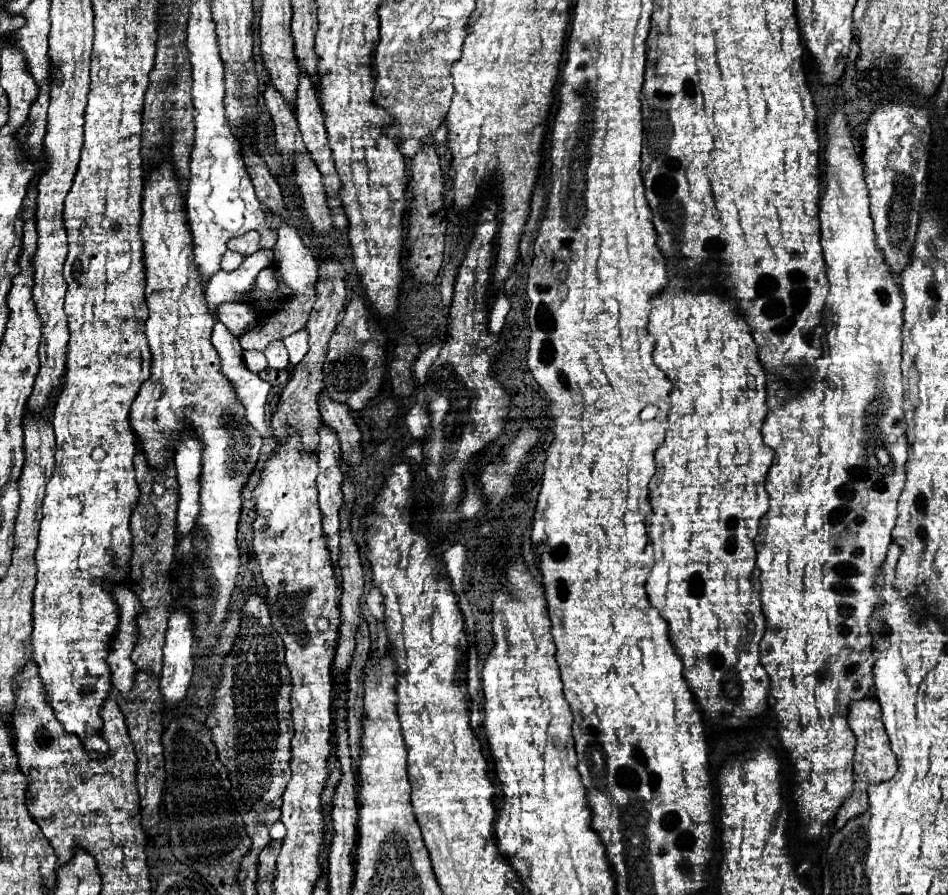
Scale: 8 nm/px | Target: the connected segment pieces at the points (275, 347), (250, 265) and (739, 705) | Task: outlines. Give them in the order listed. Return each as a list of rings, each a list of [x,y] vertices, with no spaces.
[[[276,340],[272,344],[268,344],[268,348],[264,350],[266,358],[268,358],[268,366],[270,368],[286,368],[288,366],[288,352],[286,352],[286,346],[282,340]]]
[[[260,250],[248,256],[236,270],[216,272],[216,276],[212,276],[212,280],[206,286],[206,302],[210,306],[210,312],[216,314],[222,302],[228,300],[234,302],[238,300],[236,296],[248,294],[258,272],[270,264],[272,264],[272,250]]]
[[[672,278],[666,286],[666,290],[652,300],[652,314],[650,314],[650,326],[648,332],[654,336],[656,346],[654,346],[654,364],[666,374],[668,380],[672,380],[672,392],[670,392],[670,402],[672,402],[672,414],[668,418],[668,432],[664,444],[656,450],[656,474],[650,480],[650,506],[652,506],[652,524],[650,524],[650,540],[654,544],[654,568],[650,572],[650,578],[646,582],[646,594],[650,604],[660,612],[660,616],[668,622],[670,630],[670,642],[680,656],[684,664],[684,680],[694,692],[694,700],[698,708],[702,710],[704,718],[712,722],[720,730],[744,730],[750,728],[752,720],[762,716],[768,708],[768,690],[770,690],[770,680],[766,670],[760,664],[760,652],[758,644],[764,636],[766,620],[762,614],[762,604],[760,604],[760,572],[756,568],[756,548],[754,548],[754,538],[758,534],[760,518],[768,512],[768,492],[764,490],[766,474],[768,468],[772,466],[774,452],[762,442],[762,424],[764,416],[768,414],[766,406],[766,372],[762,370],[762,364],[758,362],[756,356],[756,342],[750,336],[750,328],[746,320],[738,314],[734,308],[732,300],[726,300],[720,296],[718,288],[712,288],[712,280],[698,278],[696,286],[690,286],[688,280],[678,280]]]

